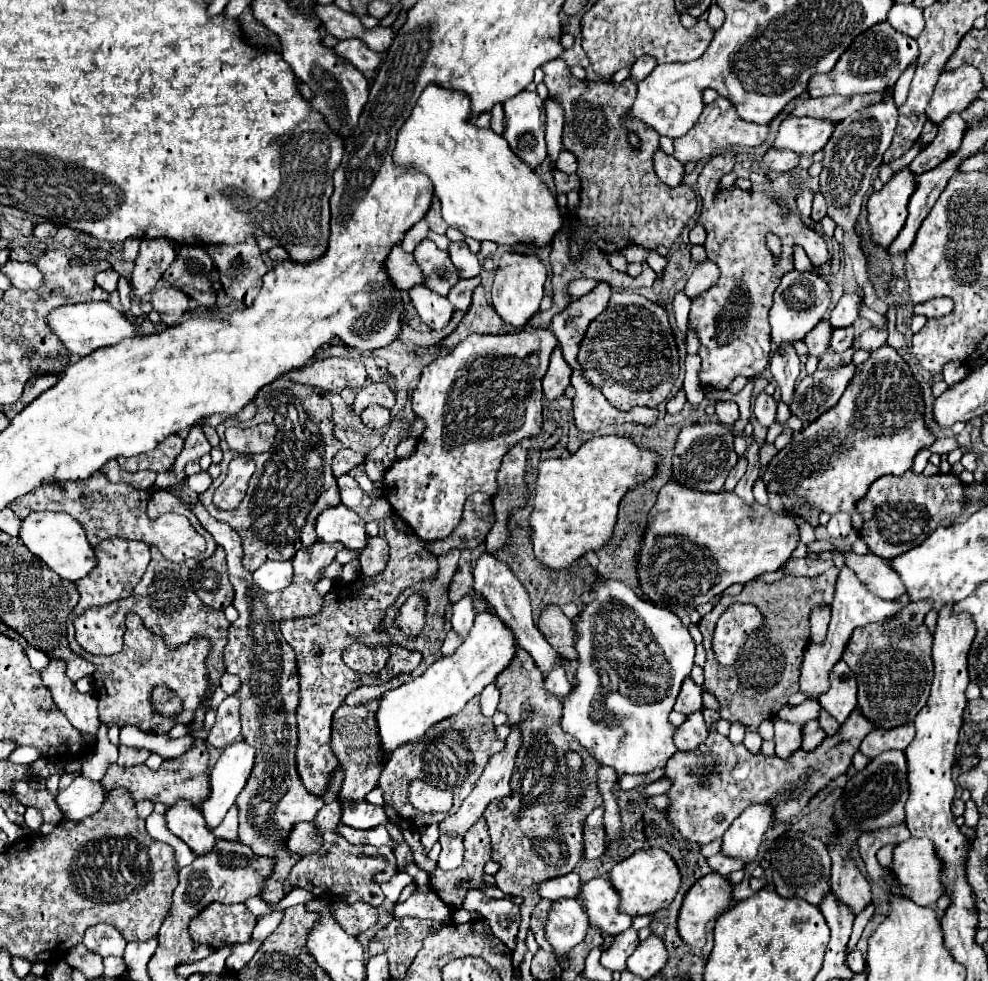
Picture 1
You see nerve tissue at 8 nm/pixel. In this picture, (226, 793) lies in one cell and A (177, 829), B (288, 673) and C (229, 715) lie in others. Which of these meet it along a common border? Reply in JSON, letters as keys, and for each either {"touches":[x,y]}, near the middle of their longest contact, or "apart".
{"A":{"touches":[204,820]},"B":{"touches":[251,768]},"C":{"touches":[231,744]}}

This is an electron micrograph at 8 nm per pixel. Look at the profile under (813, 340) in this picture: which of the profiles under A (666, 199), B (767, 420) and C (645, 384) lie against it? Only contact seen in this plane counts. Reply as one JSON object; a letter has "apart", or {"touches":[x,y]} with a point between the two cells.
{"A":"apart","B":"apart","C":"apart"}

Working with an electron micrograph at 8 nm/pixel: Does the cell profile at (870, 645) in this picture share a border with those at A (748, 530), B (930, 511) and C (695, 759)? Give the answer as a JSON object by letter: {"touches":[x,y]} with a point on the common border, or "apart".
{"A":"apart","B":"apart","C":{"touches":[866,717]}}

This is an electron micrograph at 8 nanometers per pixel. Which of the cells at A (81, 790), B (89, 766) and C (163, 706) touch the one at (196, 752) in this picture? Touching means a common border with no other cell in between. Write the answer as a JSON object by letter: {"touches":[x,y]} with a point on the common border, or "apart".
{"A":{"touches":[102,787]},"B":{"touches":[106,771]},"C":"apart"}

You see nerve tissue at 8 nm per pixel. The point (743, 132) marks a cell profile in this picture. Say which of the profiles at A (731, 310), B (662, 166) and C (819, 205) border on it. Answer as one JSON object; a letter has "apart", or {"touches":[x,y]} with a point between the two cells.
{"A":{"touches":[717,153]},"B":{"touches":[677,160]},"C":"apart"}

